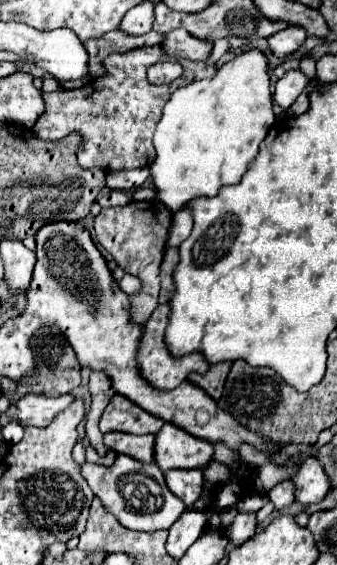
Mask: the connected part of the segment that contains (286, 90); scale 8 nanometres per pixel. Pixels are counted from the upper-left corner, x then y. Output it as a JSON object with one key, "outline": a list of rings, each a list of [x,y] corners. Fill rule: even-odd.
{"outline":[[[300,69],[286,71],[286,75],[276,83],[274,101],[282,109],[288,109],[294,103],[294,99],[302,93],[302,87],[306,87],[306,83],[310,83],[310,77],[306,77]]]}

